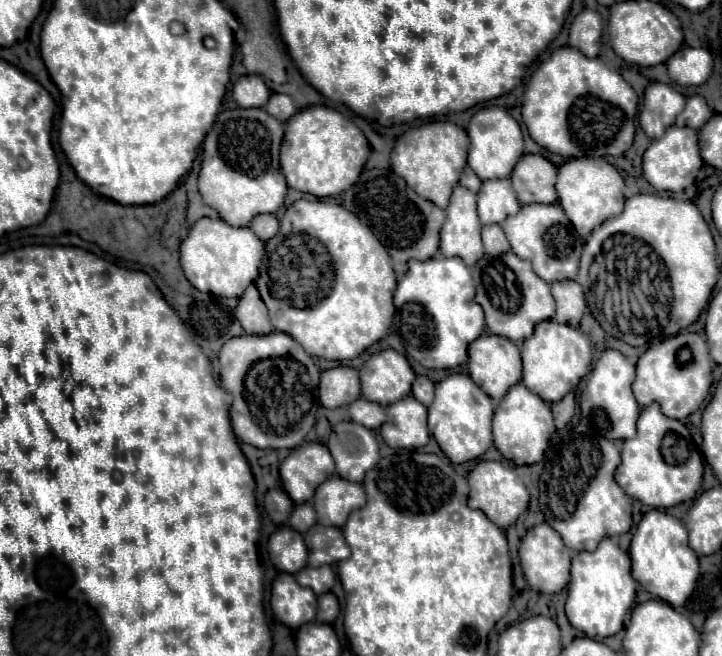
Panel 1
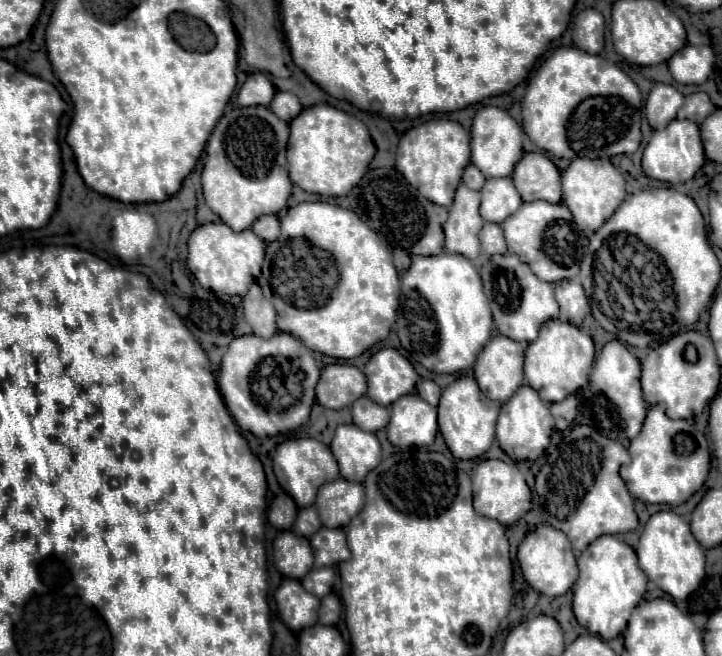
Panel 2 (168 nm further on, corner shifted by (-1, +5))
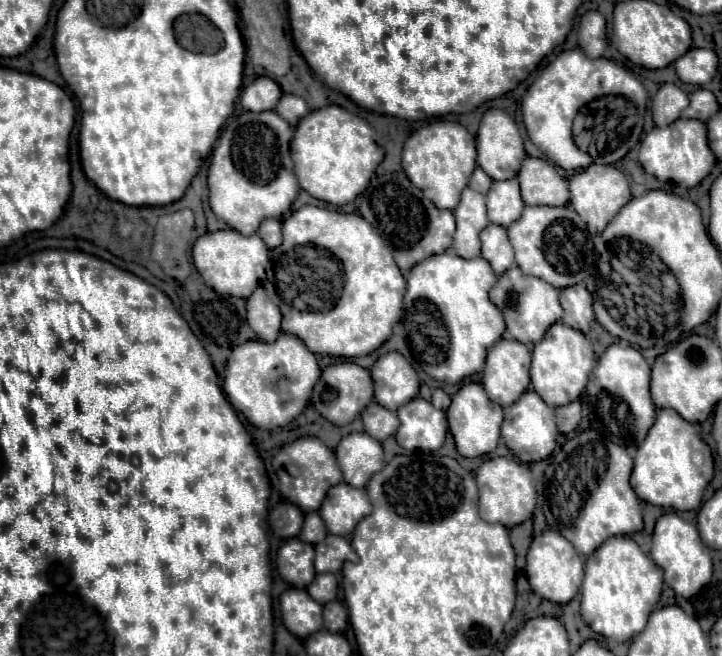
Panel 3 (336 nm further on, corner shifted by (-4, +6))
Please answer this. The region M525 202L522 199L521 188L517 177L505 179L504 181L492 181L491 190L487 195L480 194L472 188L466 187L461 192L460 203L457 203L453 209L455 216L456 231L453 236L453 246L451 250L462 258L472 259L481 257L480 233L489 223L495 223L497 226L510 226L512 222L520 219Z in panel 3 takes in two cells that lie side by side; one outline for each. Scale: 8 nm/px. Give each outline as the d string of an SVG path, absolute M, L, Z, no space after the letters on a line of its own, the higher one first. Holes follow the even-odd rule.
M517 177L504 181L492 181L491 190L486 195L487 218L497 226L510 226L520 219L525 208Z
M466 187L453 209L456 231L451 250L462 258L481 257L480 233L488 226L486 195Z

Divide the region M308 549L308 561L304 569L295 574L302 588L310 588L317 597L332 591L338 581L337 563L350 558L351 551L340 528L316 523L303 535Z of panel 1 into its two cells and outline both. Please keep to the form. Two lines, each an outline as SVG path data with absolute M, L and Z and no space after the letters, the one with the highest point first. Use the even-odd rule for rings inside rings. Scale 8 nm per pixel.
M316 523L303 535L308 549L307 565L319 568L323 565L336 567L340 561L350 558L351 551L340 528Z
M310 565L295 574L295 580L302 588L310 588L317 597L332 591L338 581L334 566L323 565L319 568L311 568Z

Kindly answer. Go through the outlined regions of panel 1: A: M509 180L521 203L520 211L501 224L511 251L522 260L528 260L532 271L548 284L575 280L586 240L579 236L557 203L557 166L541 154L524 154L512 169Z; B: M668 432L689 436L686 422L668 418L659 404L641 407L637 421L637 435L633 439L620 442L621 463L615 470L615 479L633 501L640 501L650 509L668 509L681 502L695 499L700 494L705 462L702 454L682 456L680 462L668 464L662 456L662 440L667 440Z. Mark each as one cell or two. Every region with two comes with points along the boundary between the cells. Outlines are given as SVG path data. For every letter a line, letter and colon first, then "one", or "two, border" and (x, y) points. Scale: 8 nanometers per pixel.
A: two, border (556, 203), (535, 202), (521, 205)
B: one

